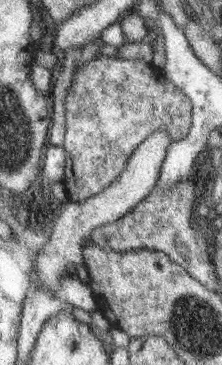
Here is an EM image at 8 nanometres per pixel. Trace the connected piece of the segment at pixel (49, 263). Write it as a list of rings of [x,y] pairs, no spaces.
[[[158,129],[144,139],[131,157],[126,162],[124,171],[116,177],[116,180],[101,190],[96,196],[75,203],[67,201],[60,207],[60,215],[54,219],[53,226],[48,232],[48,241],[42,246],[34,261],[34,268],[38,272],[38,284],[42,289],[50,289],[56,294],[60,293],[59,280],[62,277],[74,275],[75,267],[84,265],[83,248],[78,243],[92,234],[98,226],[114,224],[118,218],[122,218],[137,204],[150,197],[156,187],[159,173],[166,157],[168,147],[172,144],[172,137],[166,129]]]

